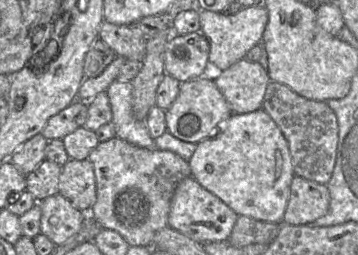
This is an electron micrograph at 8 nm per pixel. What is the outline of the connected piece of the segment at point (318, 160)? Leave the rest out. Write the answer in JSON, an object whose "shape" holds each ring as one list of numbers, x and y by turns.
{"shape":[[270,81,267,85,263,109,272,117,288,141,295,175,327,184,337,158,339,127,334,111,326,102,309,100,276,81]]}

